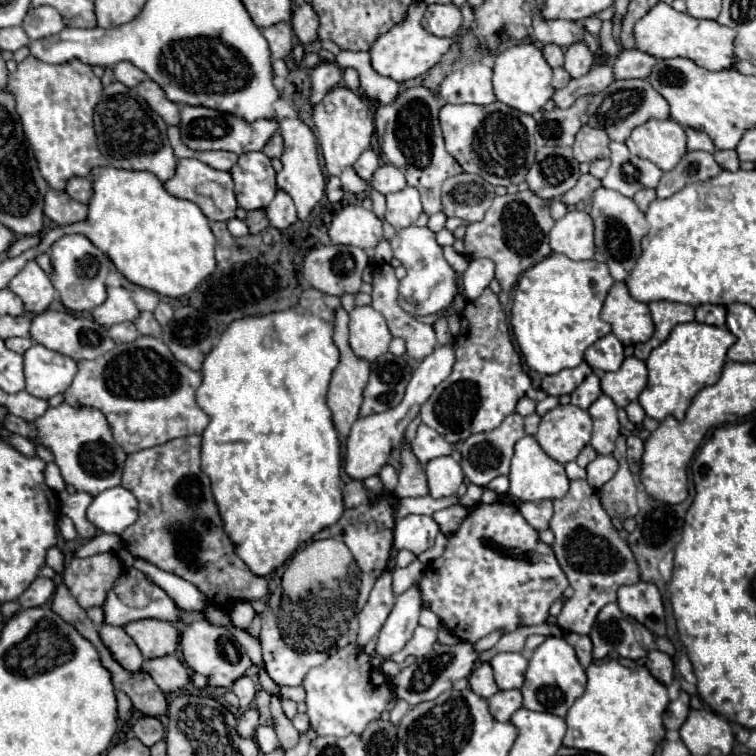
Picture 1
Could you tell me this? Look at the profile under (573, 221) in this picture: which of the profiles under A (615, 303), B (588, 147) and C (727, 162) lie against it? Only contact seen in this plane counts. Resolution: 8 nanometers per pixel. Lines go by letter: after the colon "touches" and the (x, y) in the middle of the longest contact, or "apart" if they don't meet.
A: apart
B: apart
C: apart

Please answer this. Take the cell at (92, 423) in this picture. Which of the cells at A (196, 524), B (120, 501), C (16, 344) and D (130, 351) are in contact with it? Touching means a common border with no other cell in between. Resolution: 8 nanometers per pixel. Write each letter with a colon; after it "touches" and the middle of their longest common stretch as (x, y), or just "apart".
A: touches (122, 469)
B: touches (106, 489)
C: apart
D: touches (105, 417)

